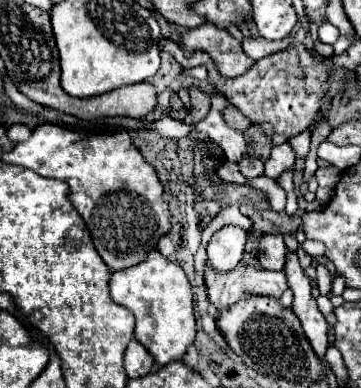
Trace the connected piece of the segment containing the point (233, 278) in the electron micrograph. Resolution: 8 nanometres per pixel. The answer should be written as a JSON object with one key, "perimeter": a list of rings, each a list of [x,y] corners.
{"perimeter":[[[238,264],[230,272],[214,272],[214,268],[206,266],[204,284],[208,290],[208,300],[218,310],[230,308],[248,294],[280,298],[288,288],[286,276],[282,272],[260,270],[246,264]]]}

